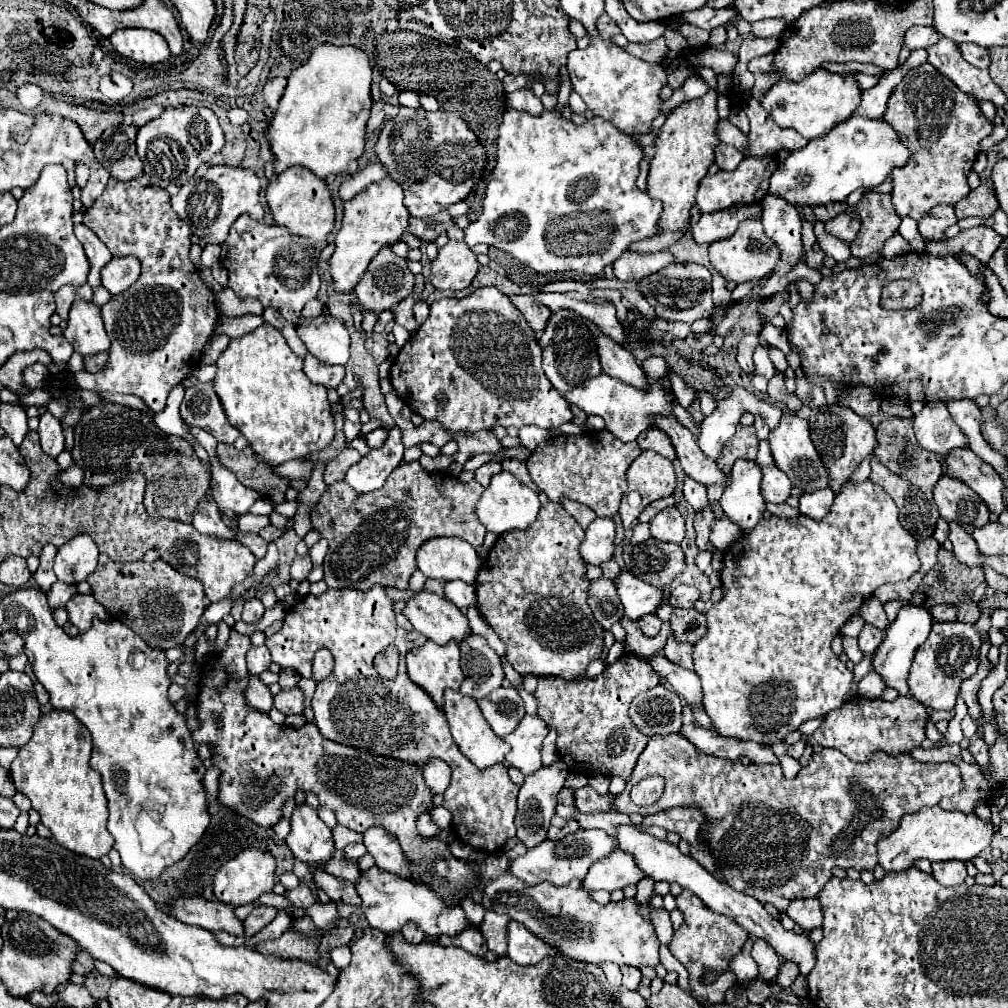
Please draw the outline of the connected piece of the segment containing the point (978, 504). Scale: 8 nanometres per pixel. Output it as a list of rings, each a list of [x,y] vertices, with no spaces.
[[[942,475],[934,487],[934,501],[938,505],[940,517],[948,523],[956,521],[968,533],[984,527],[990,521],[990,511],[984,501],[962,481]]]

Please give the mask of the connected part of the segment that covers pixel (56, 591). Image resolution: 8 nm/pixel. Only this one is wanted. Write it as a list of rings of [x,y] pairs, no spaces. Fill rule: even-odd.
[[[56,581],[56,583],[52,585],[50,593],[48,593],[48,603],[50,603],[52,609],[64,607],[66,601],[70,601],[76,593],[78,593],[76,585],[66,585],[66,583],[62,583],[62,581]]]

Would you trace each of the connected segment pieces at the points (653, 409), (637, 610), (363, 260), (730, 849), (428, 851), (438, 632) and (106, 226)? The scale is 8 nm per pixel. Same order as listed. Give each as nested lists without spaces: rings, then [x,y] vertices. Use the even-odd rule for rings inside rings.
[[[600,373],[598,377],[586,381],[584,385],[578,385],[570,393],[564,395],[568,403],[578,405],[588,415],[600,415],[606,421],[606,431],[610,431],[614,437],[618,437],[624,443],[636,441],[640,431],[646,431],[654,427],[654,417],[670,417],[674,415],[674,397],[664,389],[662,377],[650,379],[646,389],[634,389],[634,385],[626,385],[624,381],[618,381],[606,373]]]
[[[622,571],[616,581],[618,595],[624,605],[624,615],[628,619],[640,619],[642,615],[656,613],[664,601],[664,591],[654,589],[652,585],[636,579],[630,571]]]
[[[386,175],[384,181],[366,187],[362,193],[358,193],[358,197],[344,203],[342,227],[336,235],[336,251],[330,259],[330,273],[336,291],[352,291],[362,273],[366,271],[370,259],[386,243],[400,241],[400,235],[408,227],[408,217],[406,221],[402,221],[402,211],[406,211],[402,199],[404,199],[402,187],[392,177]]]
[[[674,733],[674,735],[654,735],[654,737],[648,737],[648,745],[646,749],[642,751],[642,755],[638,757],[638,763],[632,771],[632,777],[626,781],[626,789],[616,795],[616,811],[620,813],[642,813],[644,817],[646,815],[652,815],[652,813],[658,813],[658,811],[666,811],[670,807],[700,807],[706,817],[710,819],[708,825],[706,825],[706,843],[710,845],[712,853],[716,855],[716,859],[720,861],[722,865],[722,873],[728,881],[728,885],[732,889],[738,889],[740,893],[750,893],[750,897],[758,897],[758,901],[762,903],[770,903],[774,905],[778,911],[784,911],[790,901],[794,899],[806,899],[806,897],[818,897],[818,893],[822,891],[822,887],[832,879],[832,869],[834,867],[842,867],[842,869],[856,869],[856,871],[872,871],[876,865],[878,865],[878,855],[876,855],[876,843],[878,843],[878,837],[884,837],[884,835],[890,835],[890,831],[894,831],[898,827],[898,821],[906,815],[906,813],[916,813],[920,811],[922,807],[934,807],[940,803],[942,797],[952,797],[956,793],[962,791],[962,777],[960,777],[960,771],[956,765],[952,763],[920,763],[920,761],[914,761],[914,757],[910,755],[886,755],[886,753],[876,753],[872,757],[872,761],[868,763],[856,763],[852,759],[848,759],[846,755],[842,755],[840,751],[836,749],[822,749],[822,753],[812,753],[812,759],[808,761],[806,767],[800,769],[798,777],[788,781],[784,775],[782,775],[782,767],[780,765],[742,765],[740,761],[730,761],[730,759],[720,759],[720,757],[712,757],[712,755],[706,755],[702,751],[698,751],[684,735],[680,733]],[[648,775],[660,775],[664,777],[666,785],[664,785],[664,793],[662,797],[650,805],[650,807],[638,807],[630,801],[630,789],[632,785],[636,785],[640,779],[648,777]]]
[[[232,629],[228,649],[214,655],[208,665],[202,667],[202,683],[196,703],[200,729],[192,731],[192,737],[196,743],[212,745],[212,763],[222,769],[218,795],[222,805],[232,807],[260,827],[272,827],[282,814],[290,821],[296,803],[288,797],[294,797],[298,787],[306,793],[314,791],[320,805],[332,809],[338,823],[344,827],[364,833],[370,825],[382,825],[386,831],[394,833],[410,861],[412,879],[432,887],[446,905],[460,905],[464,897],[470,897],[474,889],[482,887],[482,879],[476,877],[466,861],[460,861],[450,853],[448,843],[434,837],[420,837],[416,831],[416,815],[432,809],[434,797],[426,787],[418,765],[328,741],[312,723],[306,723],[300,729],[286,727],[284,731],[284,727],[272,723],[266,713],[246,705],[248,649],[250,637]],[[218,723],[222,723],[222,727],[218,727]]]
[[[428,591],[416,593],[416,597],[408,601],[404,615],[416,631],[438,645],[446,645],[450,641],[460,643],[472,635],[468,617],[454,603]]]
[[[110,177],[102,197],[98,197],[96,203],[86,209],[84,225],[100,237],[100,241],[110,249],[112,255],[138,257],[142,263],[142,273],[138,281],[130,289],[126,289],[126,293],[114,295],[106,305],[102,305],[104,329],[112,341],[104,369],[98,373],[70,373],[70,383],[74,383],[74,387],[78,389],[90,389],[94,393],[116,391],[124,395],[136,395],[148,409],[160,413],[166,407],[166,399],[172,387],[176,387],[188,373],[198,367],[202,349],[214,333],[218,321],[214,293],[204,285],[198,269],[190,261],[190,227],[174,213],[170,195],[164,189],[144,187],[136,179],[118,181],[114,177]]]

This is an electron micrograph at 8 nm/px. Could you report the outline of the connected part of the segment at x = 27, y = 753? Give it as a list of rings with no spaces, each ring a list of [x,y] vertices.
[[[50,709],[42,713],[34,735],[10,765],[10,779],[18,793],[26,795],[42,817],[42,823],[52,831],[58,845],[92,859],[108,855],[114,837],[106,829],[108,809],[100,783],[100,773],[90,769],[92,737],[90,731],[70,713]]]

